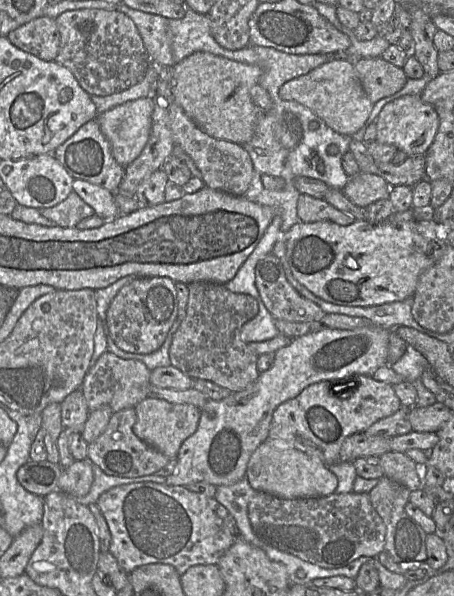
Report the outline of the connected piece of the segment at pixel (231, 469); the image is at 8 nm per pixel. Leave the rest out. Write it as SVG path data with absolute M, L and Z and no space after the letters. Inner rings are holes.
M377 326L358 327L352 330L323 328L317 332L291 338L288 345L275 352L272 366L259 374L257 380L246 389L231 393L222 400L208 400L201 409L196 431L185 439L176 457L176 466L171 475L165 478L165 484L186 486L196 482L207 482L217 486L231 485L245 477L251 454L265 442L269 435L274 410L283 402L298 396L307 386L321 381L337 381L332 389L347 387L348 381L355 376L371 376L376 369L386 365L390 329Z

